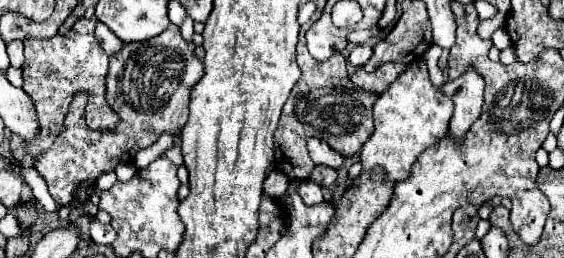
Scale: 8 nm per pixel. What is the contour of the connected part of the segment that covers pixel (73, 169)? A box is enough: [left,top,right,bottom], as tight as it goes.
[34,23,204,205]

